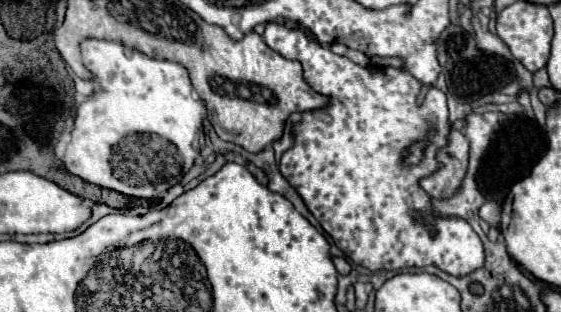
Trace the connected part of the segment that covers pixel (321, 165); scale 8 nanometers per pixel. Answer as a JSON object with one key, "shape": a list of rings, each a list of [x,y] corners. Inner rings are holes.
{"shape":[[[268,23],[264,41],[286,59],[300,61],[304,69],[304,81],[320,95],[330,99],[322,109],[304,111],[300,123],[292,125],[294,145],[282,155],[280,173],[298,191],[308,211],[334,239],[336,247],[356,265],[362,265],[370,271],[398,271],[408,267],[436,265],[454,277],[464,277],[484,267],[484,247],[470,223],[462,217],[436,217],[432,213],[430,195],[420,189],[420,179],[430,177],[440,169],[436,153],[448,145],[448,133],[452,125],[448,119],[446,95],[436,85],[426,89],[404,67],[362,67],[348,57],[332,53],[330,47],[320,45],[314,37],[298,27],[290,29],[284,23]],[[430,123],[436,125],[436,135],[432,137],[430,147],[424,151],[424,161],[412,167],[402,165],[402,151],[412,141],[426,137]]]}

